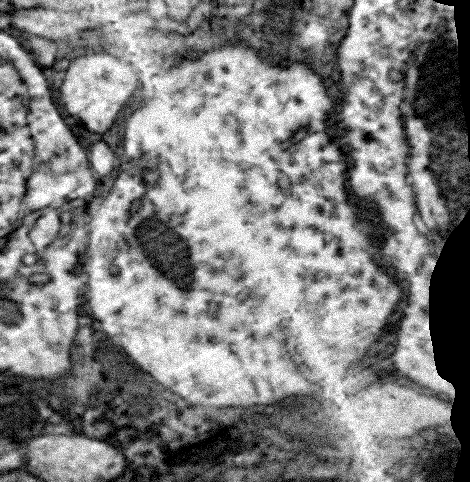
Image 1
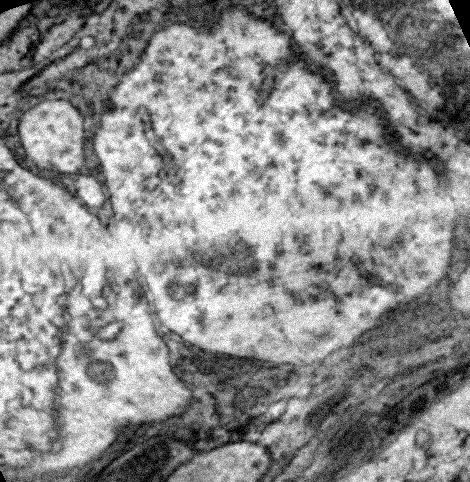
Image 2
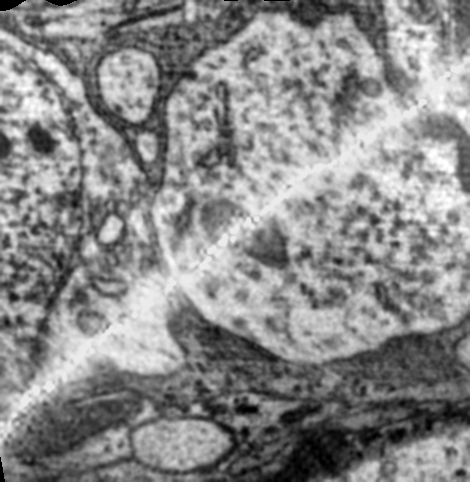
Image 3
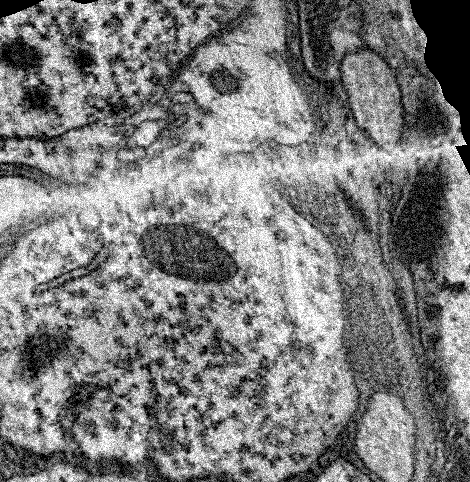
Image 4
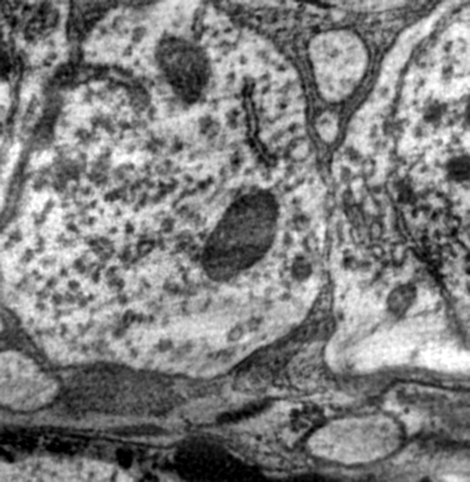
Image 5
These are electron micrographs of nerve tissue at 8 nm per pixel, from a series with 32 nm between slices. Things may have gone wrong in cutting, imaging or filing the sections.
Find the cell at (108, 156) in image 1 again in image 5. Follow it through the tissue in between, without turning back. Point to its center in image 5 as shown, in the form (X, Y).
(326, 124)

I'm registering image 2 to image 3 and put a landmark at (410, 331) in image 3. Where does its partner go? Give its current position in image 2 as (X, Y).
(400, 298)

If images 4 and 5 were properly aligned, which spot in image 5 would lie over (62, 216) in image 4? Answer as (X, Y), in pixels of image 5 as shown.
(307, 124)

